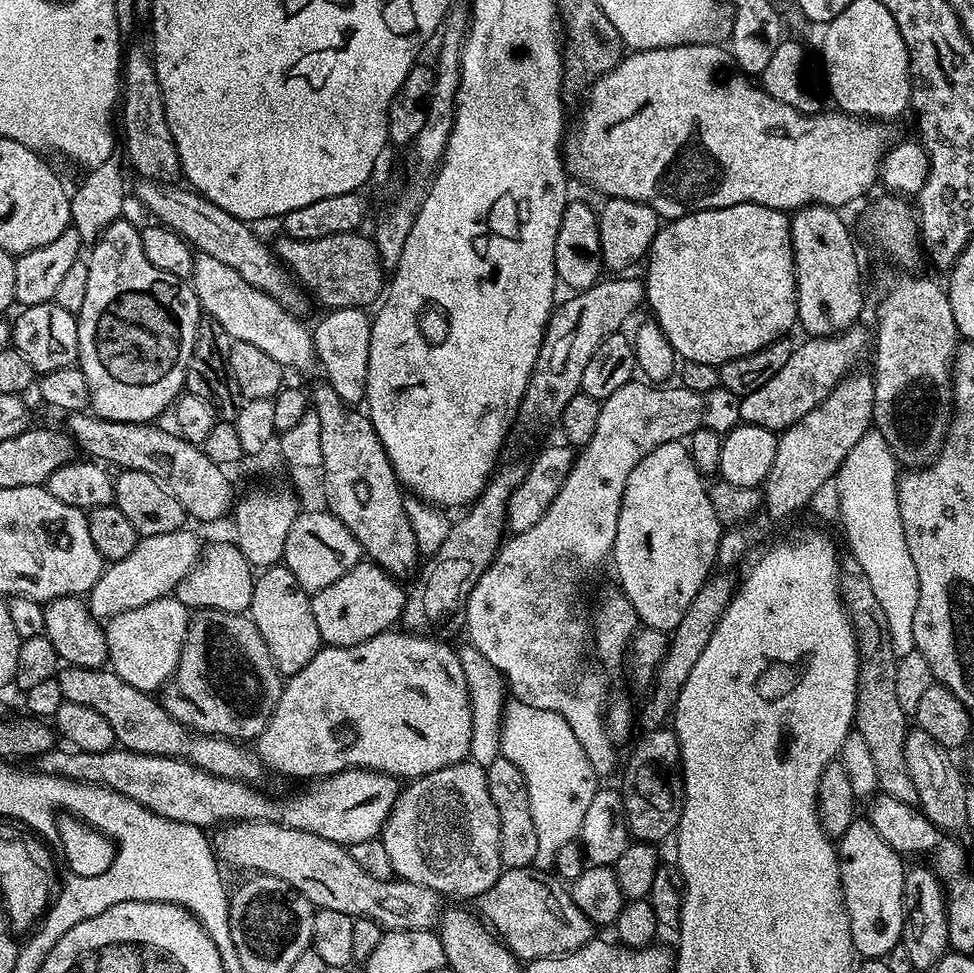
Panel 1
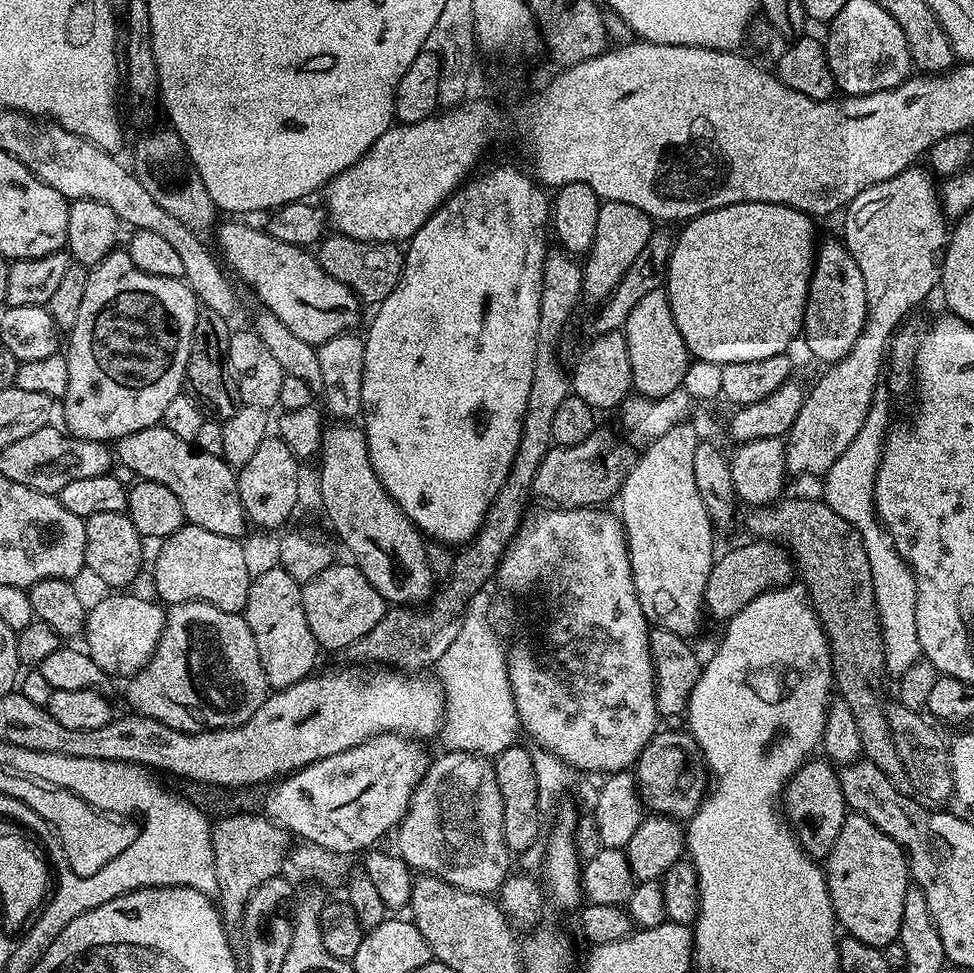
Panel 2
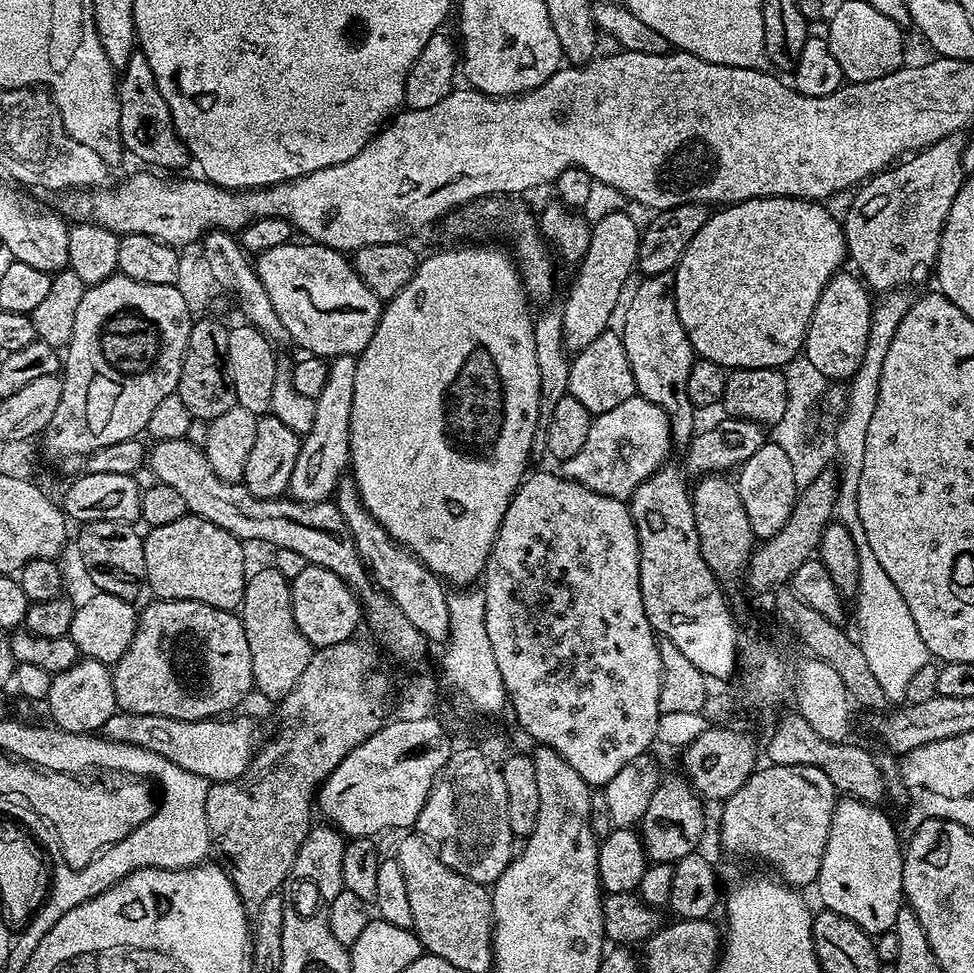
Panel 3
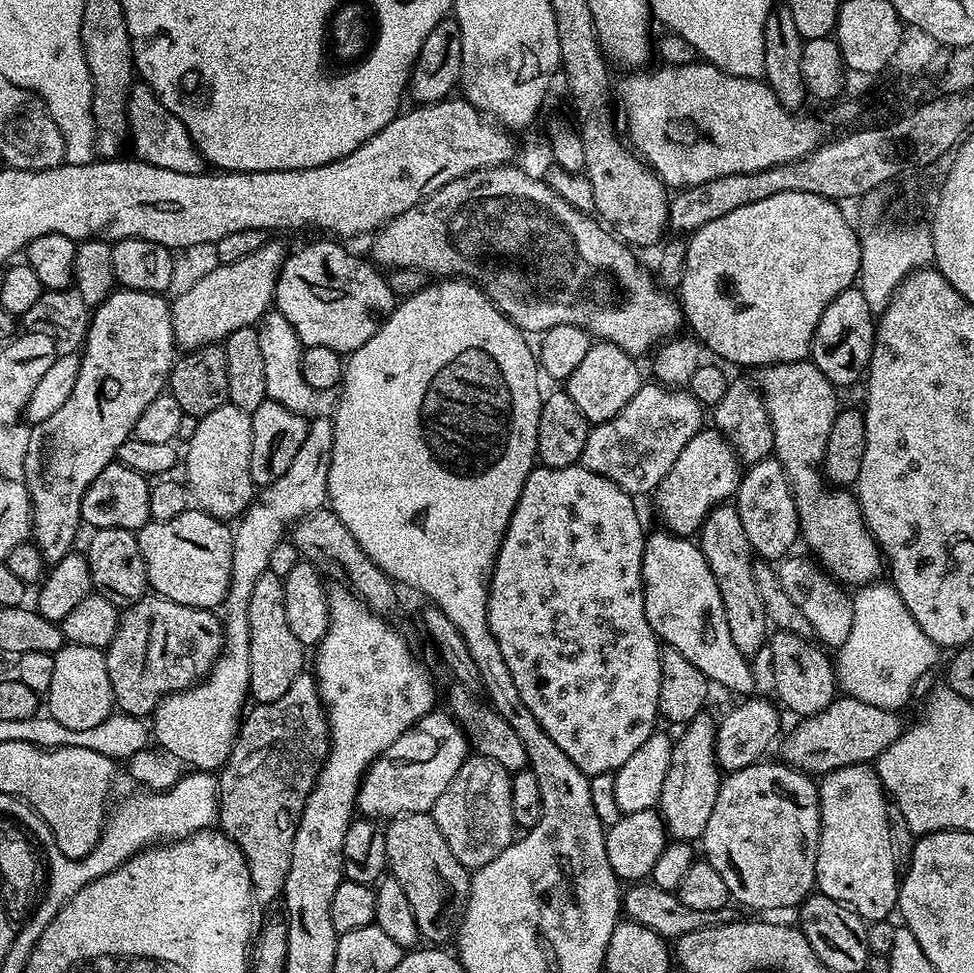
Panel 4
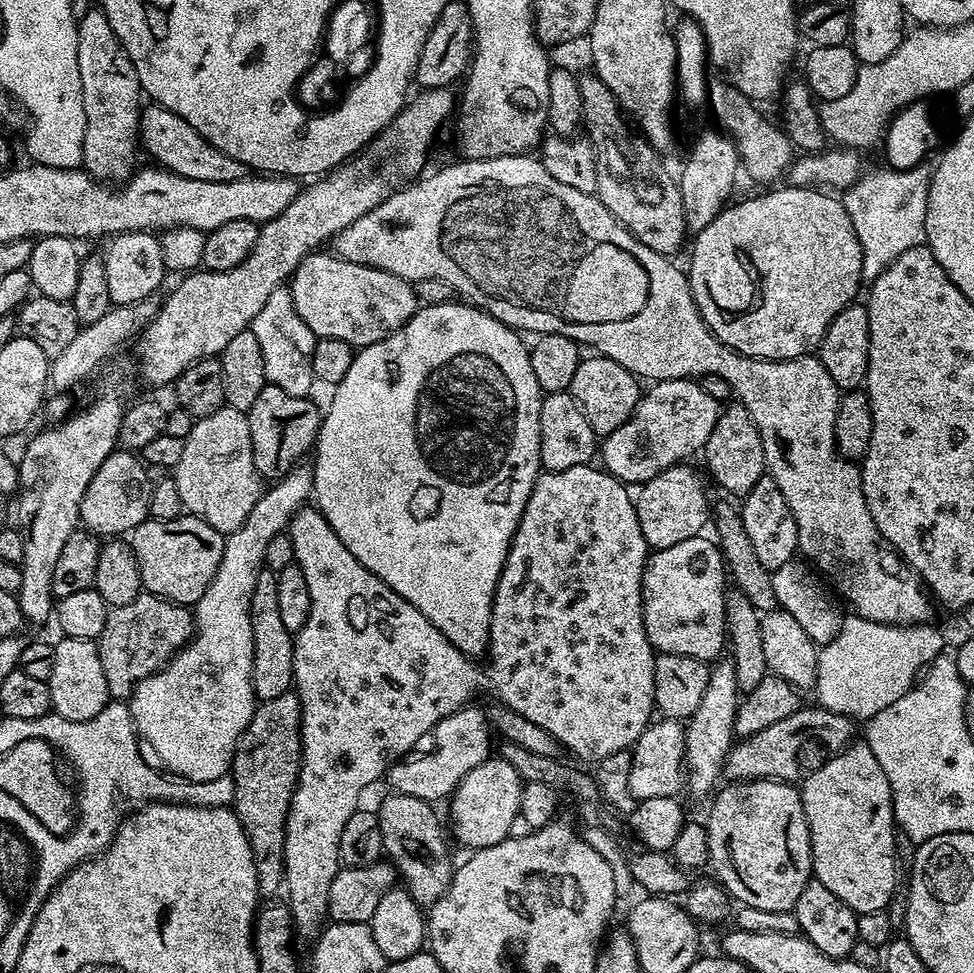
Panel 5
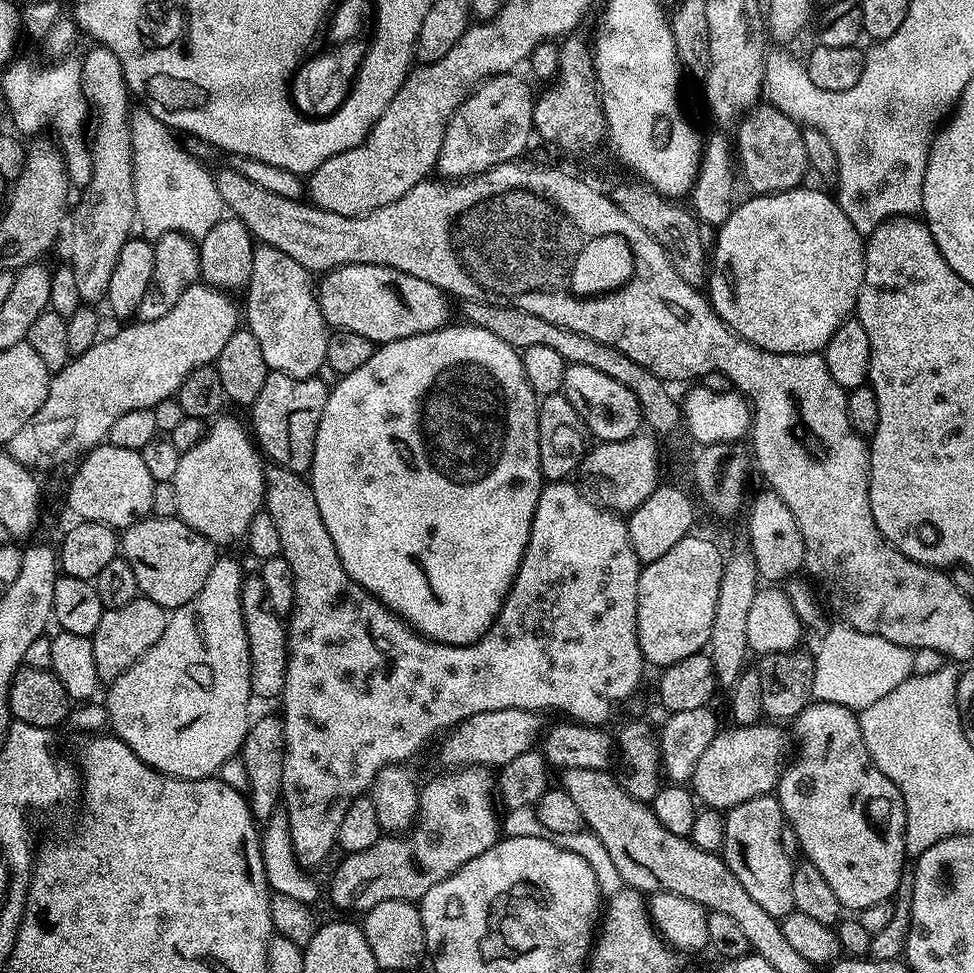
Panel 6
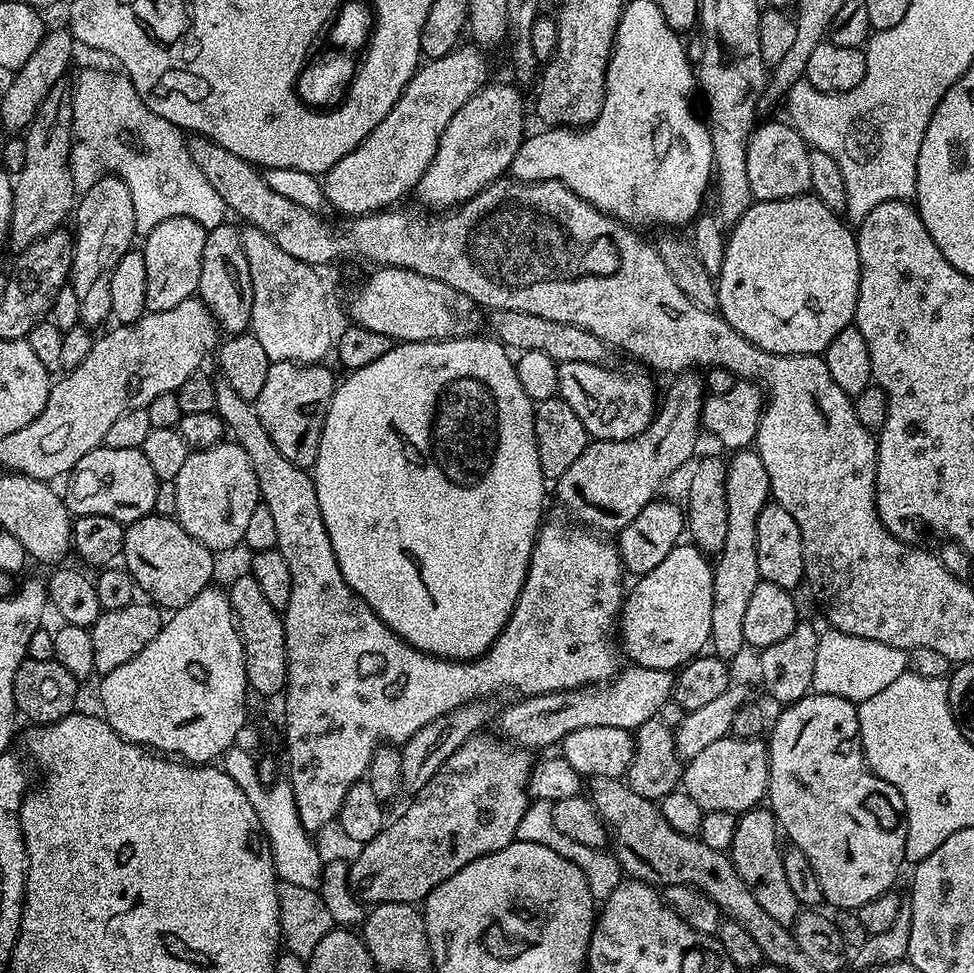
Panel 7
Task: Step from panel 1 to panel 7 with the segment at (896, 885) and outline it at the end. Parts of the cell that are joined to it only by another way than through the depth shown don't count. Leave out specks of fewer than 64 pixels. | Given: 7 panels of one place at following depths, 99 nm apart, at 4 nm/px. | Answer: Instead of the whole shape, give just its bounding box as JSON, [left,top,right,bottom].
[767,694,907,910]

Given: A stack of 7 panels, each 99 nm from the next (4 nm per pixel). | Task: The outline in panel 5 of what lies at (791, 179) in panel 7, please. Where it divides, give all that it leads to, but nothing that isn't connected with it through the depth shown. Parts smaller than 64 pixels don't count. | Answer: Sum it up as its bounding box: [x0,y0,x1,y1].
[707,72,794,184]

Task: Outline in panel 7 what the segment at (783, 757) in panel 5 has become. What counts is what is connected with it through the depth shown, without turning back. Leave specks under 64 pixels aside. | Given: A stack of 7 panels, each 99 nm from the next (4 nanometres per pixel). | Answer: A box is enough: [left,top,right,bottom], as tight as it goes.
[682,734,768,814]

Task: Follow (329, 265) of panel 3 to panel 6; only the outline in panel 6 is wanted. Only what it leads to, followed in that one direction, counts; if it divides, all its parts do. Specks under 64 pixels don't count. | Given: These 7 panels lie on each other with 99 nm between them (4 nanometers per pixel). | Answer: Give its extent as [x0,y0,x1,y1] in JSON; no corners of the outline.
[318,264,450,346]

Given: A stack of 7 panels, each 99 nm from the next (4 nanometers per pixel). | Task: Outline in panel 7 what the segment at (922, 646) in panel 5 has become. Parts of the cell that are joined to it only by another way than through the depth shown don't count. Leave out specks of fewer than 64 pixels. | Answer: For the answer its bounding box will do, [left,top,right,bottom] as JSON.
[812,630,908,702]

